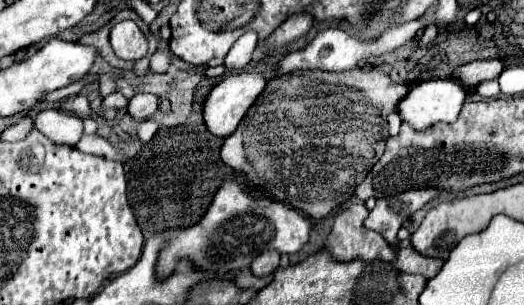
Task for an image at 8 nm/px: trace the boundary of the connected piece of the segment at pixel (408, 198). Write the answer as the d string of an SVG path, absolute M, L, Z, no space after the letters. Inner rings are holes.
M409 190L393 198L381 198L377 200L375 208L369 212L365 228L379 232L389 244L395 244L397 230L401 228L401 224L437 194L439 190Z

